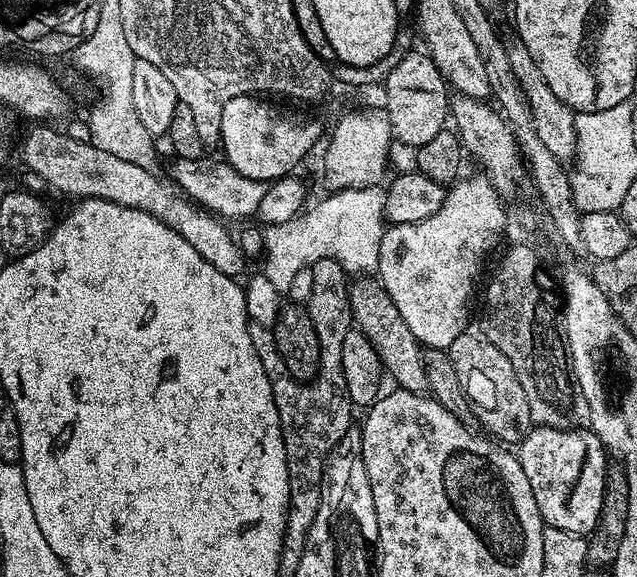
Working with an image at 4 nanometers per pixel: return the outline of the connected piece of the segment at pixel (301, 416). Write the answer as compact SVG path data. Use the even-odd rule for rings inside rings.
M336 259L316 260L312 267L312 296L308 303L312 324L316 324L316 336L320 336L320 368L313 382L297 382L284 368L280 352L276 348L273 329L251 321L250 335L256 344L256 356L264 364L272 384L272 396L282 425L284 448L288 460L288 480L290 481L290 508L286 512L289 533L305 539L312 528L312 520L320 508L322 477L332 448L348 432L352 425L348 386L345 384L344 365L341 363L341 349L344 336L352 329L350 317L350 282L345 268Z

